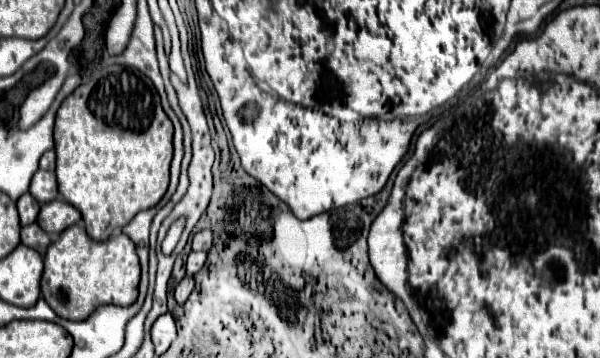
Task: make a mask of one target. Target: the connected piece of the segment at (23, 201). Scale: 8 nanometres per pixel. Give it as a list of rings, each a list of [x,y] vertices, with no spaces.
[[[24,194],[18,200],[18,212],[20,212],[20,224],[28,226],[28,224],[36,222],[38,212],[40,212],[40,202],[32,194]]]

